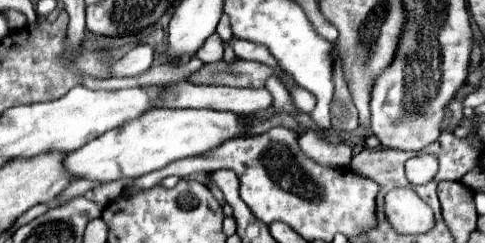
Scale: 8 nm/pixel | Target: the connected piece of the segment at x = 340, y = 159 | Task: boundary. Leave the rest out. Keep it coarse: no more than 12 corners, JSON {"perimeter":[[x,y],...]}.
{"perimeter":[[314,130],[299,136],[302,151],[322,165],[348,167],[354,149],[328,143]]}

